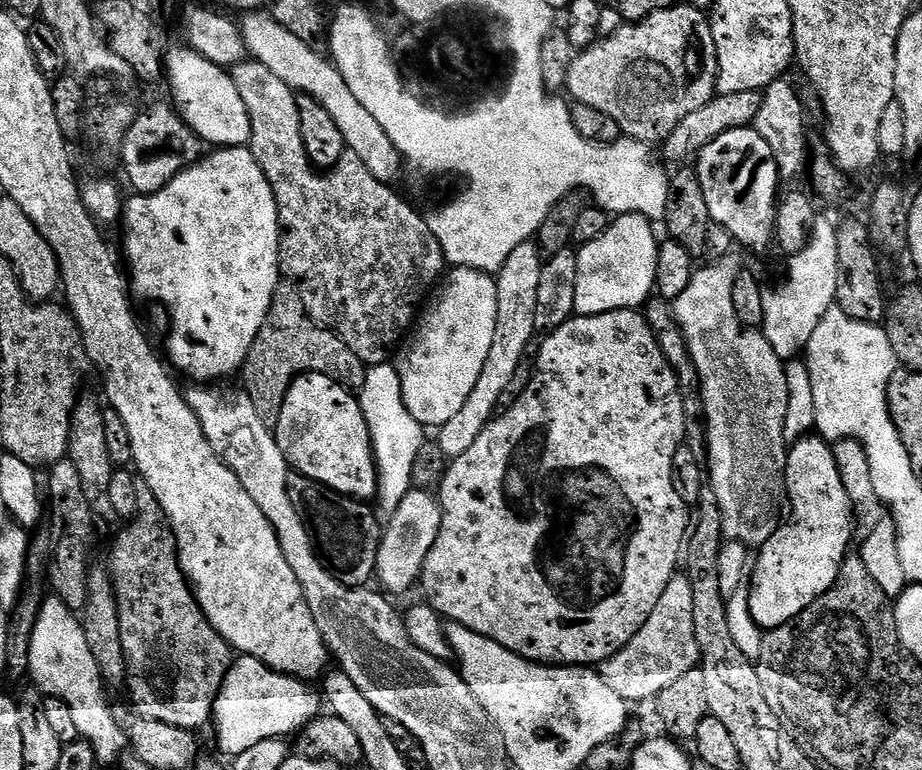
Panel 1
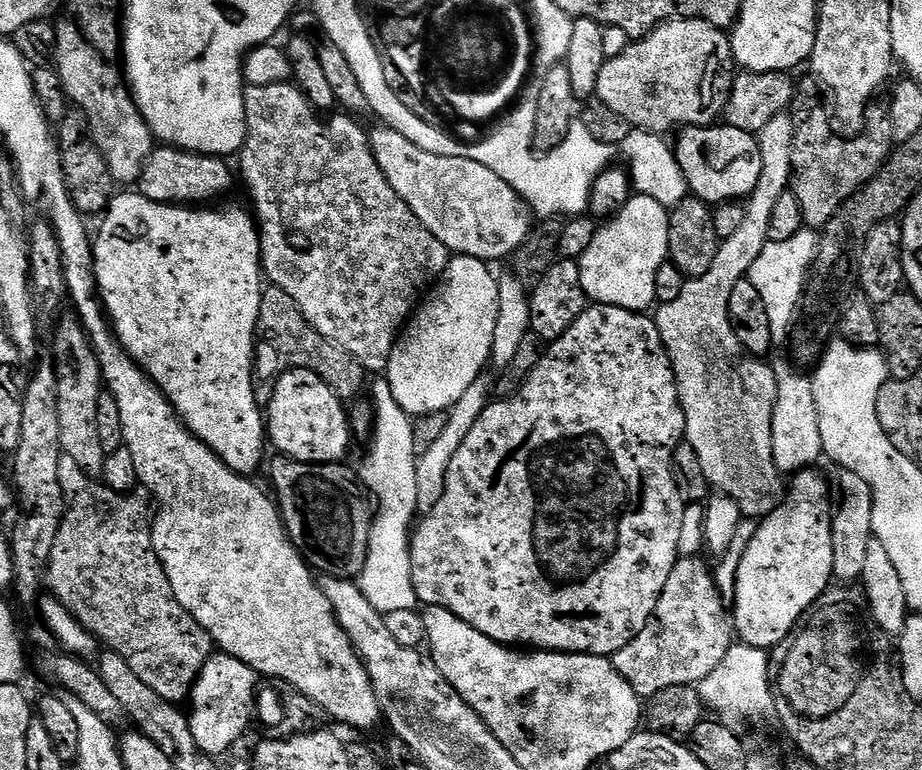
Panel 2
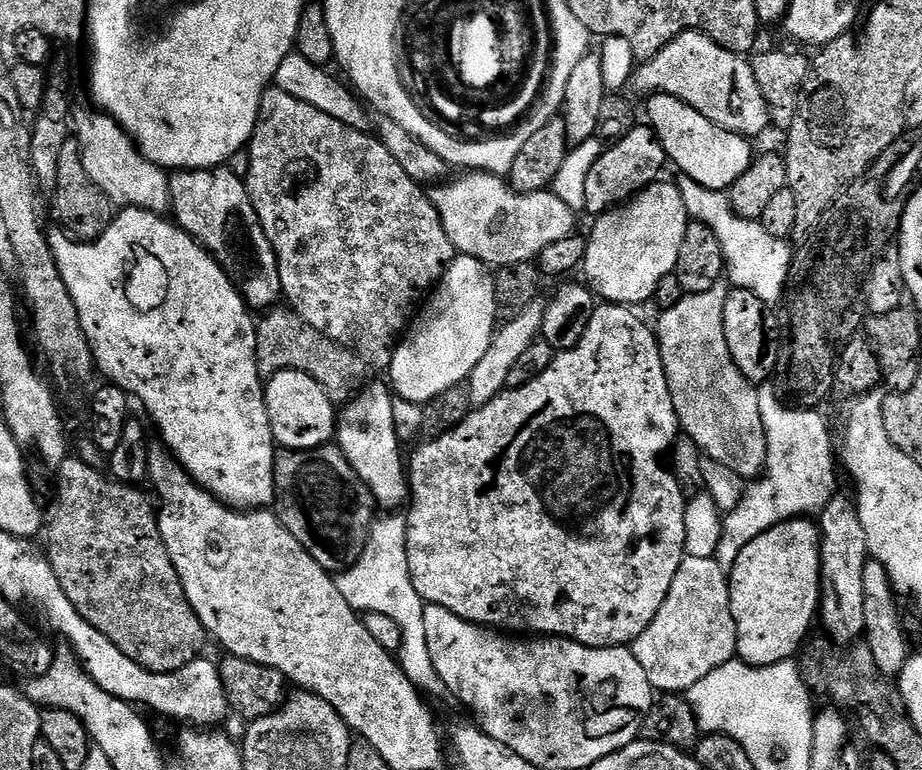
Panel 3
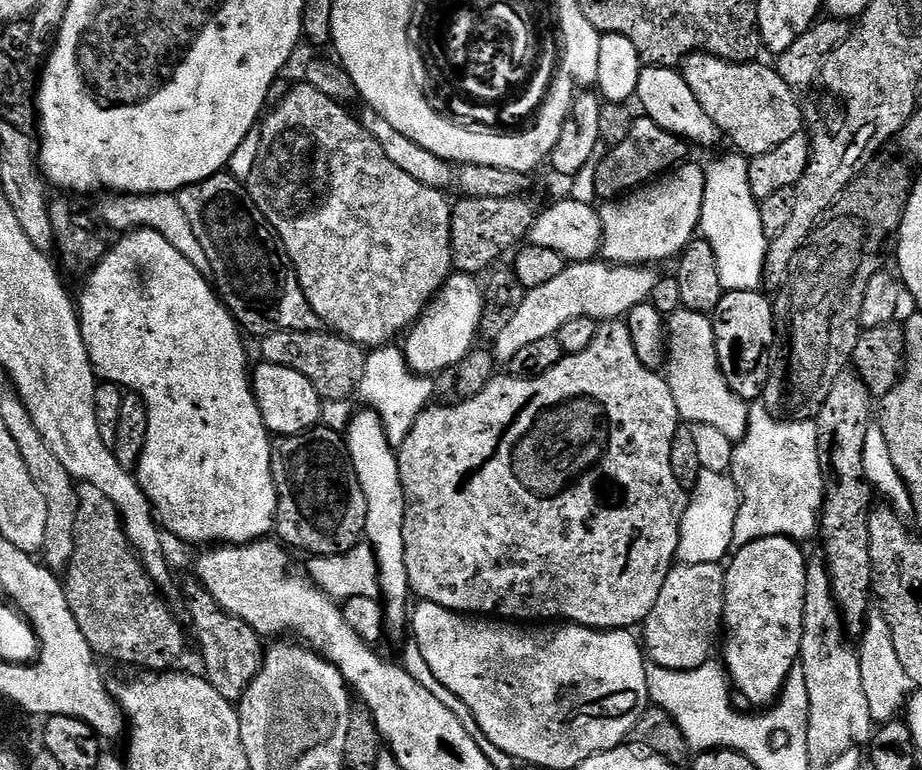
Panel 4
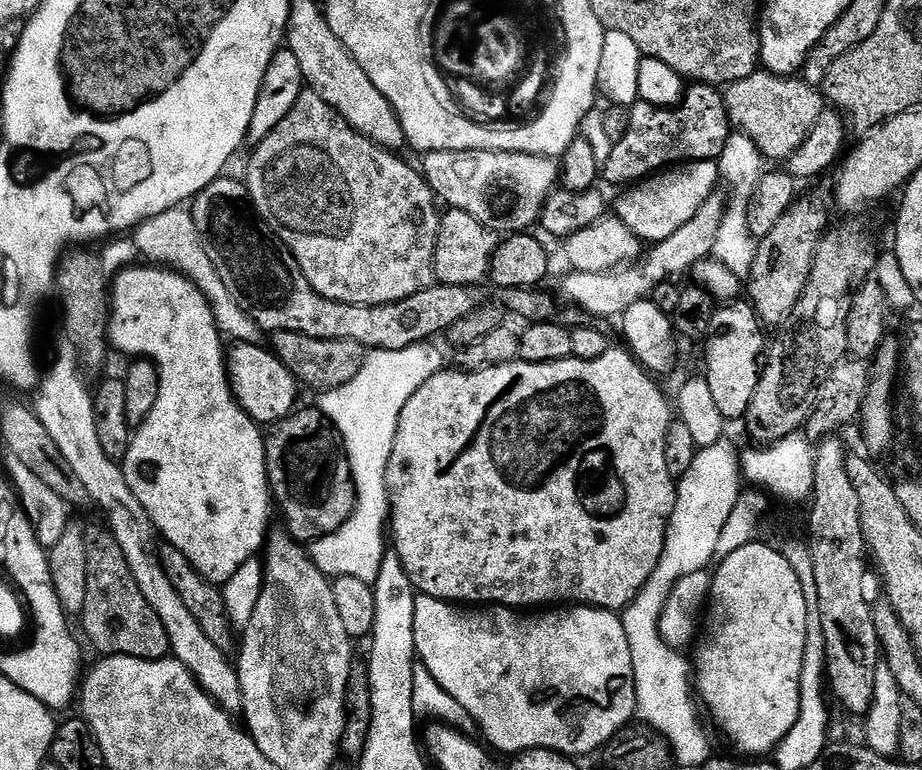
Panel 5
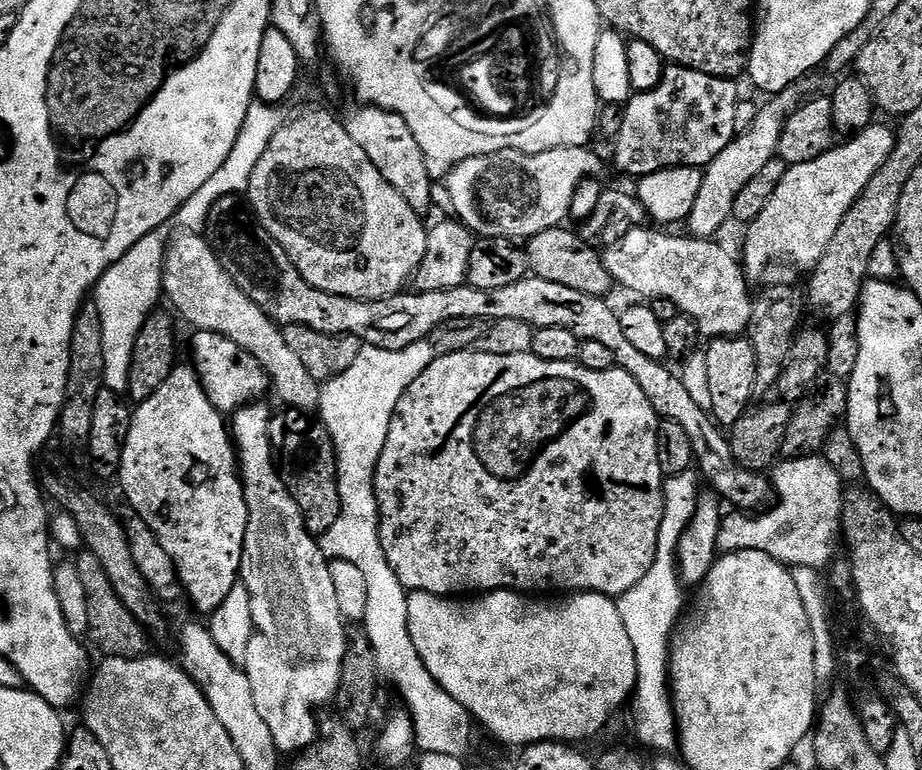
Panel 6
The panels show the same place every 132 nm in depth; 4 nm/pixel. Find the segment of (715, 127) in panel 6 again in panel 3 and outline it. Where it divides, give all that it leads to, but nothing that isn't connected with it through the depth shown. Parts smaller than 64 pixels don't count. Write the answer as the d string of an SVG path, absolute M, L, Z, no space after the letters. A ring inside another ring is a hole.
M637 126L626 133L622 139L609 143L604 153L602 151L587 165L585 182L585 206L583 211L591 214L603 214L625 202L633 199L650 184L661 179L660 171L666 165L664 148L655 132L648 126Z

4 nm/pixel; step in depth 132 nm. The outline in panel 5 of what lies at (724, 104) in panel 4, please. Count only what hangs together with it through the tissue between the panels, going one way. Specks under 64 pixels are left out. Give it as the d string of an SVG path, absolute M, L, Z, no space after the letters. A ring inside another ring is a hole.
M757 70L750 78L727 85L724 101L733 129L747 134L768 162L787 162L798 146L806 142L810 130L814 130L818 118L826 111L823 95L804 79L776 76L767 70Z

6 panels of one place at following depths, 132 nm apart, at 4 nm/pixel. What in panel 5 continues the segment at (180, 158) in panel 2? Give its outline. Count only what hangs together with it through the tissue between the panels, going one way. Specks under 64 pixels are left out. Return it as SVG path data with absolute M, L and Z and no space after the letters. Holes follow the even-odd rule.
M221 178L206 186L191 201L190 211L198 226L202 246L206 246L206 258L214 262L214 270L218 270L222 282L226 282L226 290L234 294L234 302L238 302L238 306L246 310L246 314L254 320L264 334L297 332L306 334L310 338L353 340L366 350L406 350L406 346L431 341L436 338L432 336L438 335L439 332L440 335L447 333L448 328L454 326L454 322L458 322L458 318L466 318L466 314L470 314L482 304L476 288L446 286L439 282L433 283L431 288L422 290L410 298L402 298L393 304L378 306L334 302L318 294L314 286L306 282L306 274L302 274L292 251L253 215L254 209L252 200L248 196L248 185L243 179Z

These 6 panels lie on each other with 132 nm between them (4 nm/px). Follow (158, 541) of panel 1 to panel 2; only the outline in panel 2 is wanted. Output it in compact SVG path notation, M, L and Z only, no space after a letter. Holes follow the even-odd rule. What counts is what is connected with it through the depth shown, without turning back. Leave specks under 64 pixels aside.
M61 455L58 462L58 483L62 485L65 514L62 526L58 530L58 538L54 538L54 554L50 554L46 584L51 595L62 601L70 610L70 614L74 614L76 621L85 630L92 633L105 649L122 654L122 658L126 658L126 662L130 665L130 670L134 670L134 674L138 674L138 678L142 678L142 682L146 686L150 686L150 690L154 690L154 694L162 694L162 698L173 702L187 701L192 695L192 688L196 685L198 674L206 666L209 658L214 655L214 645L208 632L202 630L202 626L198 626L198 622L185 610L182 602L178 602L178 598L174 598L174 586L170 586L170 578L166 578L166 570L154 550L154 542L152 541L154 516L151 511L148 513L149 501L143 495L140 495L140 497L136 496L137 494L116 492L113 488L106 487L97 477L87 476L69 456L65 455Z

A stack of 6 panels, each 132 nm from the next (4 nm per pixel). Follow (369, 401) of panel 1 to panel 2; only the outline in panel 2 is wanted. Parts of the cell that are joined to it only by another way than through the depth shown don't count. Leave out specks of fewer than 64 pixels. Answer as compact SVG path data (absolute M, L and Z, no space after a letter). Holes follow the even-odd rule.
M387 379L377 380L380 381L373 386L370 395L374 409L374 431L370 437L372 453L368 456L368 465L358 472L363 487L376 505L368 539L366 566L358 577L358 583L362 594L366 594L366 602L370 602L370 606L379 612L386 613L410 610L418 604L412 581L412 536L418 520L418 453L414 446L413 417L404 412L402 406L398 406L394 390L390 390Z

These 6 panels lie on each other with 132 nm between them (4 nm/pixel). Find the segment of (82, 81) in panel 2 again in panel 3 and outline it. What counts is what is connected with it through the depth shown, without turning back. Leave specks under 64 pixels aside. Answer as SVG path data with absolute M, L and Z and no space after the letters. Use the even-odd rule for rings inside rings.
M91 110L92 112L75 113L74 116L74 136L80 141L80 153L82 154L82 166L86 166L86 174L110 198L110 202L117 209L141 208L147 212L167 213L172 207L172 195L170 194L169 173L165 169L159 168L156 164L151 164L137 148L135 140L115 118L106 112Z

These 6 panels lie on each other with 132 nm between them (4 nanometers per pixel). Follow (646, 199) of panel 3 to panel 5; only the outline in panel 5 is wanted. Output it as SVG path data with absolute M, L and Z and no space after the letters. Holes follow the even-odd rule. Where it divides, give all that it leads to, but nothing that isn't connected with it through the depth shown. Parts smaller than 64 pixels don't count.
M689 160L687 164L658 172L655 176L649 176L646 182L637 183L635 186L621 191L624 193L621 194L620 201L616 204L614 216L615 219L621 220L642 242L648 242L648 240L659 242L670 238L670 234L674 234L674 230L682 230L682 226L686 226L686 222L690 222L690 218L694 218L698 214L698 210L702 210L704 203L717 191L716 184L720 183L720 166L717 161Z

